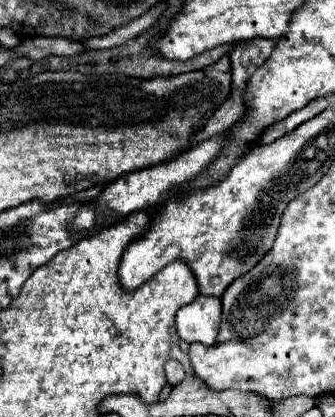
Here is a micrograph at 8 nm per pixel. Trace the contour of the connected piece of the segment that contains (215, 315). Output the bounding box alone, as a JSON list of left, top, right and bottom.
[176,296,222,346]

